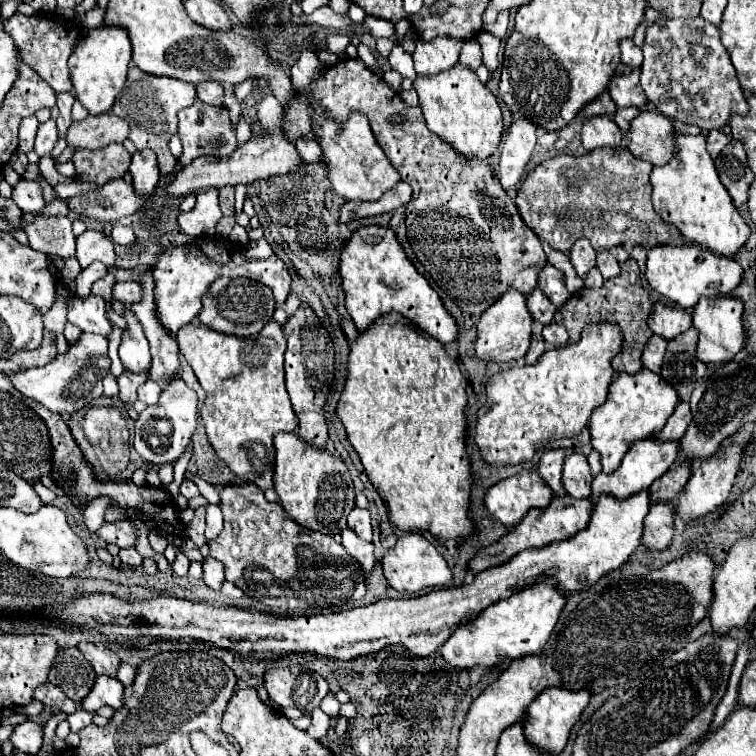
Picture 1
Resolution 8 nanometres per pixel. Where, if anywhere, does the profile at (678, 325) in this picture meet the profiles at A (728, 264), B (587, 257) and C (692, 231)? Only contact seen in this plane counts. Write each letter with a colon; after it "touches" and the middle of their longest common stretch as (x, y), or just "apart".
A: touches (683, 308)
B: apart
C: apart

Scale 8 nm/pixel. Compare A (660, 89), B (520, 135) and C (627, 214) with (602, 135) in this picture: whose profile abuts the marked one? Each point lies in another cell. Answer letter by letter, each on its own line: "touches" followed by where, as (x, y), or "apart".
A: apart
B: apart
C: touches (605, 146)

